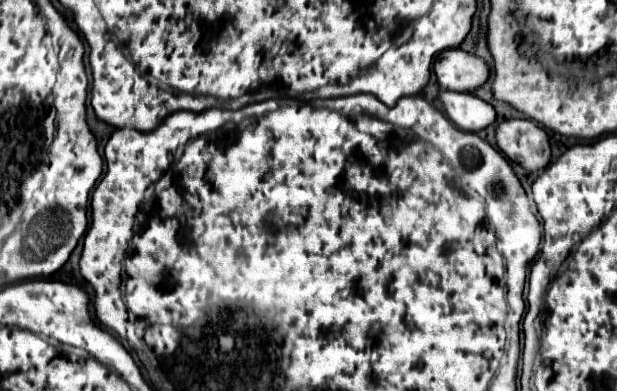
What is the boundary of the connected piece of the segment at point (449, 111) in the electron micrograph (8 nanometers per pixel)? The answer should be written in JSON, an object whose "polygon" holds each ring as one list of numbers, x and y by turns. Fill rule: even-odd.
{"polygon":[[440,91,438,99,444,105,446,115,464,131,480,131,496,119,494,107,472,93]]}

